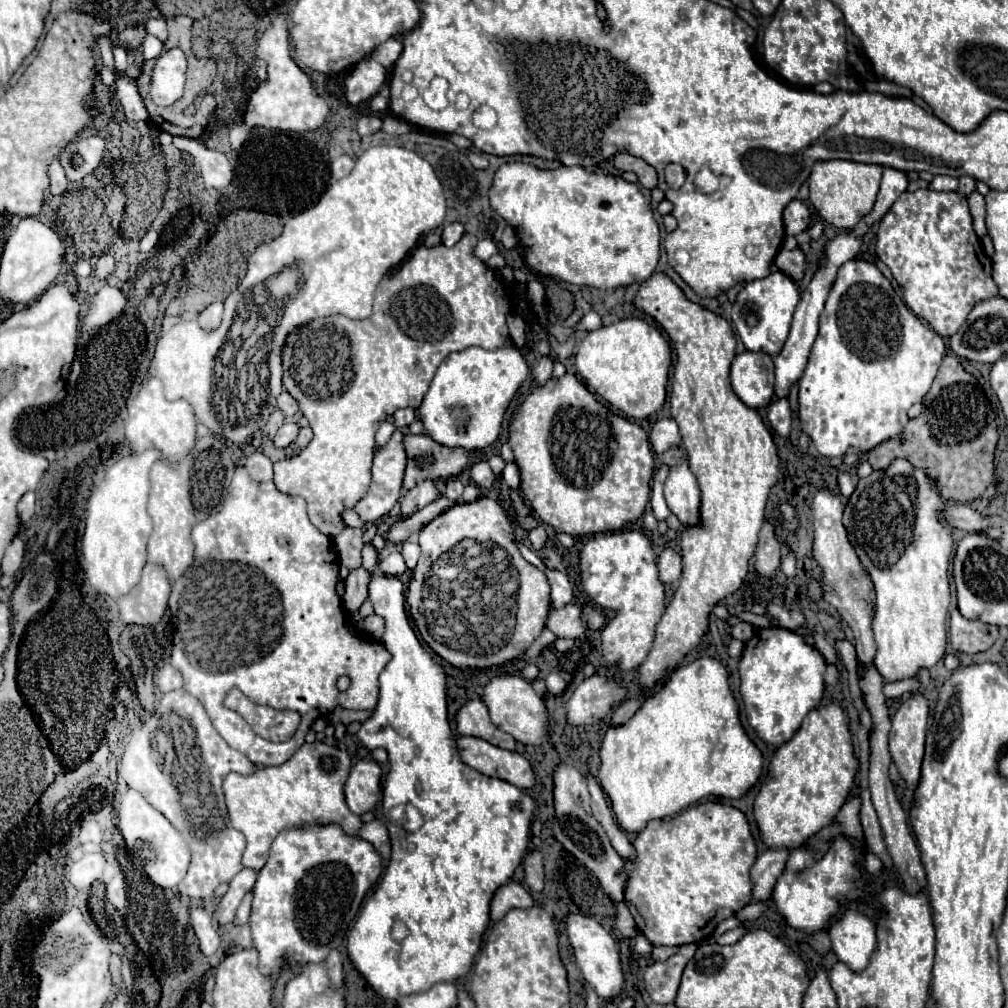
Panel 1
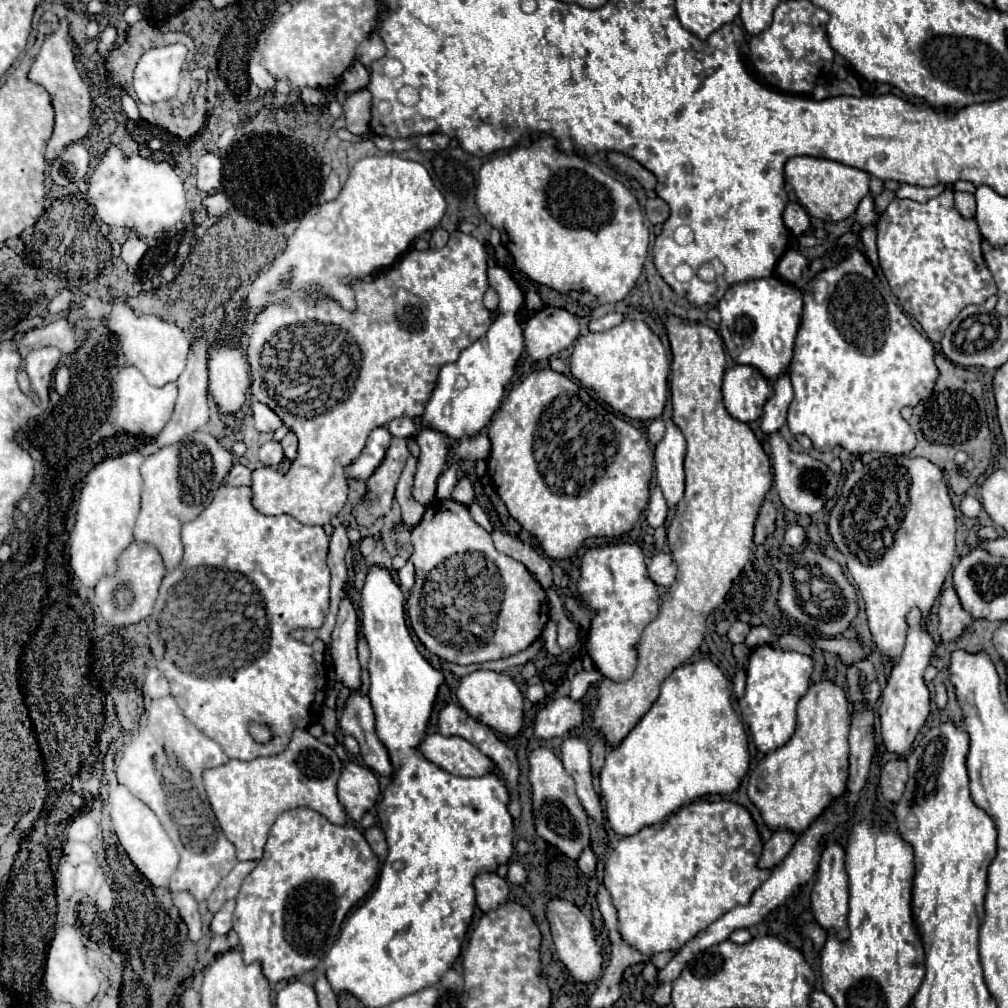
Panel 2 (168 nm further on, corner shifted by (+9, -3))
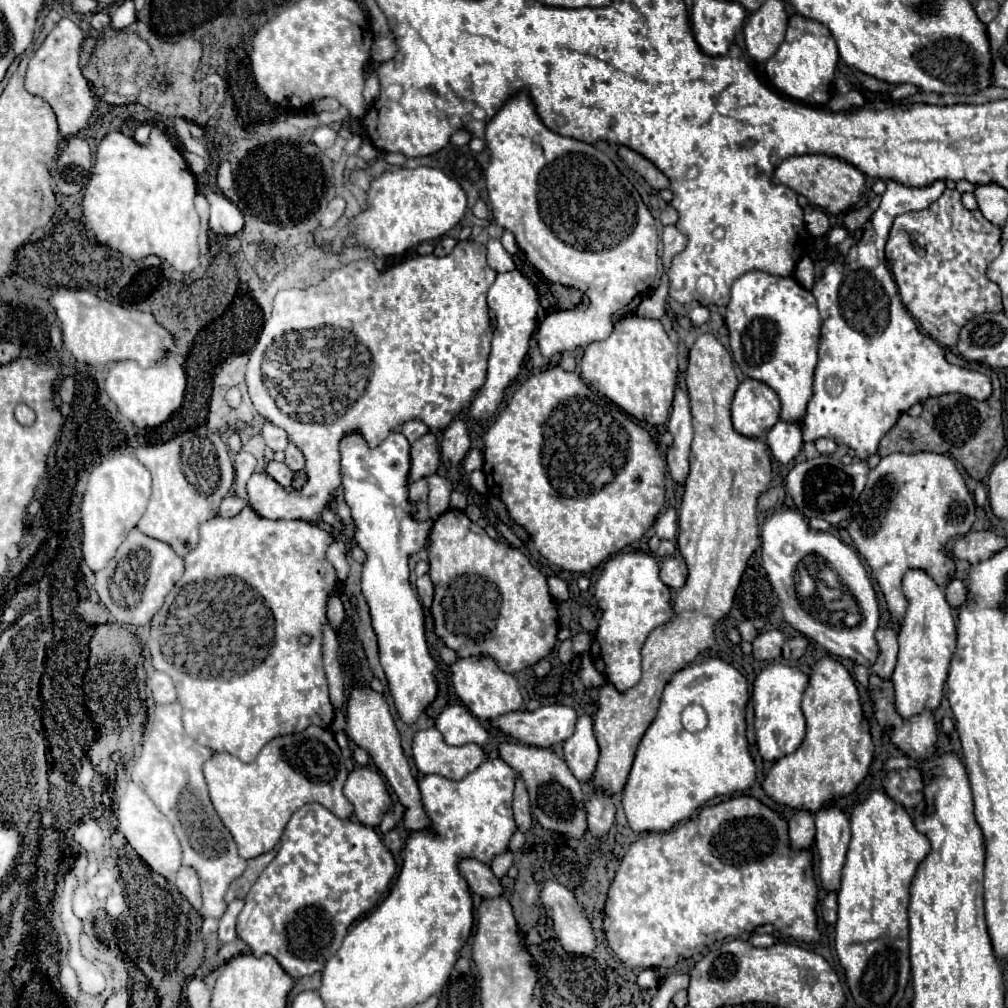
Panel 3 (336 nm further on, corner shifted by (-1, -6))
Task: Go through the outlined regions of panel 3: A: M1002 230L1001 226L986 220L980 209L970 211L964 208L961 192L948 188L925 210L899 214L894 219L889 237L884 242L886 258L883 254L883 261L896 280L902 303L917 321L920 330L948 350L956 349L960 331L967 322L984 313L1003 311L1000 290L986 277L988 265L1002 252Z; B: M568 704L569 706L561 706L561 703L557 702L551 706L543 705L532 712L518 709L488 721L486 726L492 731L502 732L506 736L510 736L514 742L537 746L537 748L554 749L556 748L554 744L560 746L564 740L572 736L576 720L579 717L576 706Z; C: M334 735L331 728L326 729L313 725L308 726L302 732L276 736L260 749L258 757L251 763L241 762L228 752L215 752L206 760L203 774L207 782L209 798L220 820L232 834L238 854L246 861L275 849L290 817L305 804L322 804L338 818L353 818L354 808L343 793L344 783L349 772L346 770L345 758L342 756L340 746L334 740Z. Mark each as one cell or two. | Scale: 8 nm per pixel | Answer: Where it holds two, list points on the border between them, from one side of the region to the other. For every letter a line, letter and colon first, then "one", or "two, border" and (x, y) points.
A: one
B: one
C: one

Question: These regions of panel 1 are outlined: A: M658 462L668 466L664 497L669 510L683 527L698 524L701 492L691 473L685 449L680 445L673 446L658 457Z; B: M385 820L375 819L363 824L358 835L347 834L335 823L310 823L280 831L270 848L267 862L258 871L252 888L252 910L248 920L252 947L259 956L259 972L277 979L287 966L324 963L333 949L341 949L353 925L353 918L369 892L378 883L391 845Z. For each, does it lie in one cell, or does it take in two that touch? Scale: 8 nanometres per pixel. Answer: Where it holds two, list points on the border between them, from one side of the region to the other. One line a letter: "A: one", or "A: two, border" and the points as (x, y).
A: one
B: two, border (358, 836), (366, 839), (378, 851), (384, 862)

